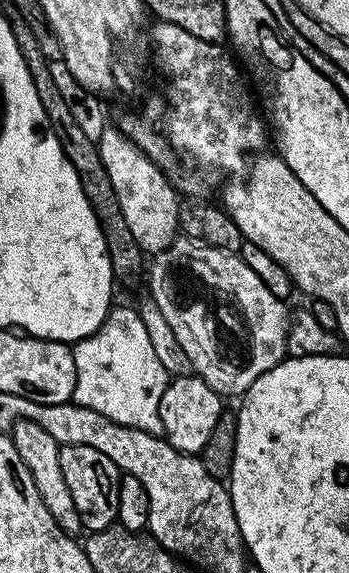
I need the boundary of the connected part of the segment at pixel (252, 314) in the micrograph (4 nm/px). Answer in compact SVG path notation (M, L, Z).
M178 237L166 250L154 256L147 275L148 287L152 290L149 291L150 297L158 305L158 309L162 309L162 317L166 317L170 329L174 329L174 337L178 337L186 357L190 357L193 372L221 397L243 396L250 385L254 385L254 381L262 377L262 373L274 369L274 365L286 358L289 304L274 297L274 293L270 293L270 289L262 285L262 280L254 273L254 269L250 269L250 265L246 265L239 254L214 249L202 241Z

